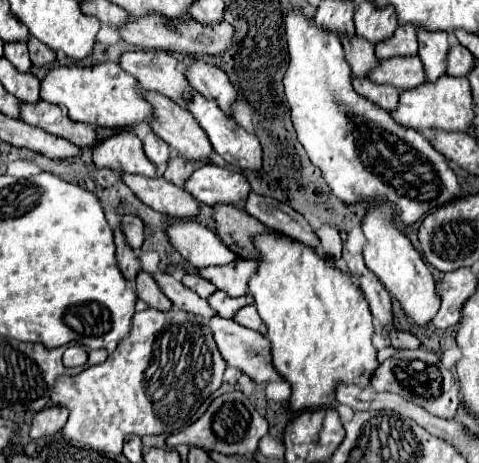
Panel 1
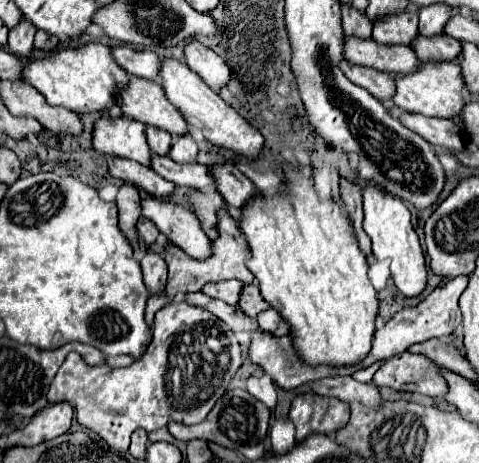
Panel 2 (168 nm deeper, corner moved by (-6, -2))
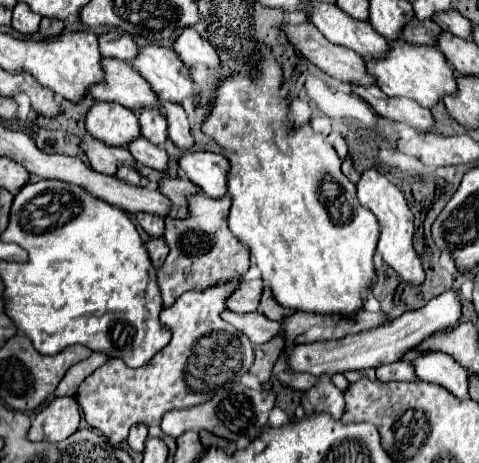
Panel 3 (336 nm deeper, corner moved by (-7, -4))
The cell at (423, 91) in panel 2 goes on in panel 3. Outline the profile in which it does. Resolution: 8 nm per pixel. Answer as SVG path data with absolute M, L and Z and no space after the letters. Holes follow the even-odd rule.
M402 39L390 43L390 53L382 61L368 61L368 71L376 77L378 87L388 97L408 97L416 101L418 105L424 105L432 109L444 95L456 95L456 77L454 69L448 65L446 57L436 47L424 47L424 45L408 45Z

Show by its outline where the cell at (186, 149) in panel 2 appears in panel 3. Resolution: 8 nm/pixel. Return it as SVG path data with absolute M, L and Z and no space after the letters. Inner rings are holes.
M164 101L164 117L168 121L168 137L174 141L174 145L180 151L188 151L194 145L194 137L190 133L190 123L186 117L186 111L182 109L182 105L174 105Z

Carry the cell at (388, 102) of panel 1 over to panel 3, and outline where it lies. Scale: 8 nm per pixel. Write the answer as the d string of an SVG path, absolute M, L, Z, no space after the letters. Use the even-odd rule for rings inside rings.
M312 23L284 25L282 31L292 41L292 45L324 73L360 87L376 85L376 79L372 79L364 59L358 53L330 43Z

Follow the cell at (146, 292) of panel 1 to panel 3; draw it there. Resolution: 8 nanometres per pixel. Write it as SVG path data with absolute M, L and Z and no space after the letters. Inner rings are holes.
M158 237L158 239L150 239L150 241L146 243L146 249L148 249L148 253L150 253L150 261L152 261L152 265L158 269L158 267L164 263L164 257L168 255L168 247L166 247L164 239L162 239L162 237Z

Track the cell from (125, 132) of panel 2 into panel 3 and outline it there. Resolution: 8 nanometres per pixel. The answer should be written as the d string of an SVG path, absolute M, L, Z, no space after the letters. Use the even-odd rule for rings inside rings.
M96 103L86 117L86 131L106 145L128 147L140 137L138 117L118 103Z

